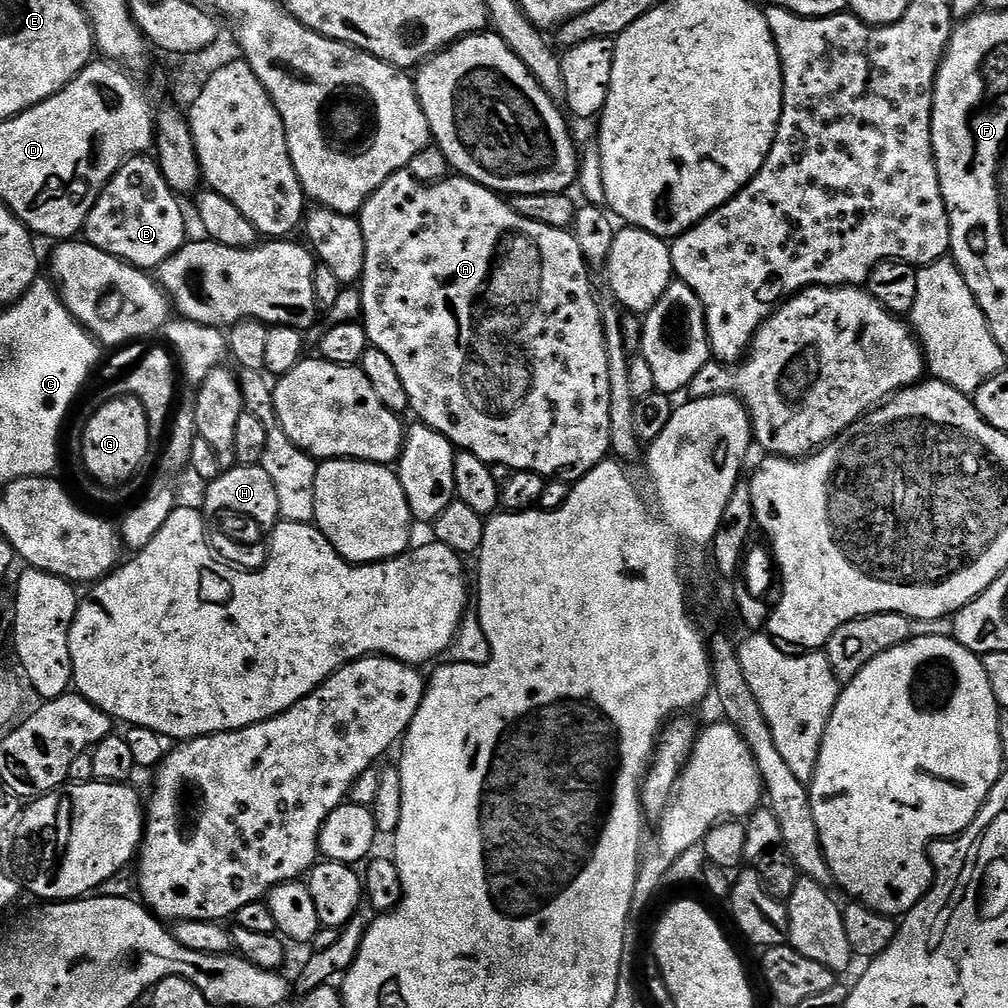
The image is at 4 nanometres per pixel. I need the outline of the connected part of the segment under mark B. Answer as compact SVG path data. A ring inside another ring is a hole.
M151 155L134 156L100 191L98 202L94 202L88 221L84 223L83 239L106 254L125 260L134 268L156 270L189 239L180 200Z

